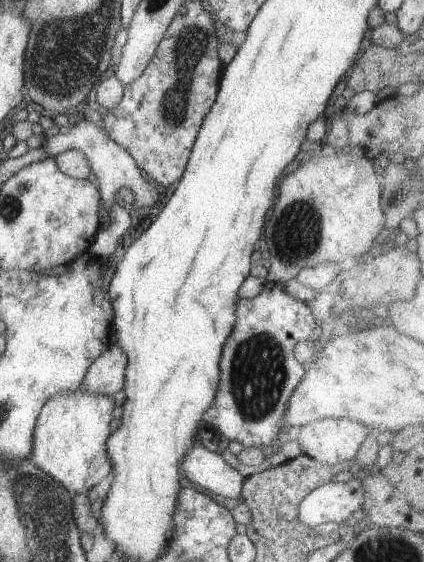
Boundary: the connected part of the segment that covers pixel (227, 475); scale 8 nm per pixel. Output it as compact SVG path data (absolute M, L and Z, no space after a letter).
M198 435L194 445L181 461L185 484L198 485L220 497L237 497L245 477L222 458L222 453L211 452L203 446Z

